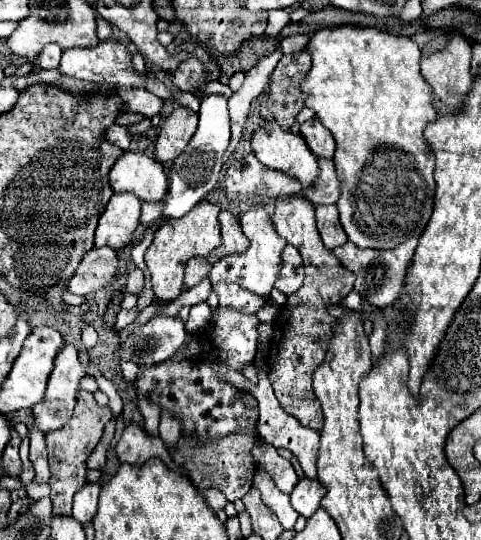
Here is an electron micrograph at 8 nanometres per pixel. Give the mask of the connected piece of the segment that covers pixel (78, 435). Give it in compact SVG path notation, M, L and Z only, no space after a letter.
M79 391L77 393L77 405L73 411L73 417L67 421L65 427L59 431L47 433L45 443L49 451L49 465L51 465L51 503L53 503L53 515L71 515L71 503L75 491L87 483L87 457L93 453L97 443L103 437L103 429L111 419L111 411L107 407L99 407L93 399L93 393Z

